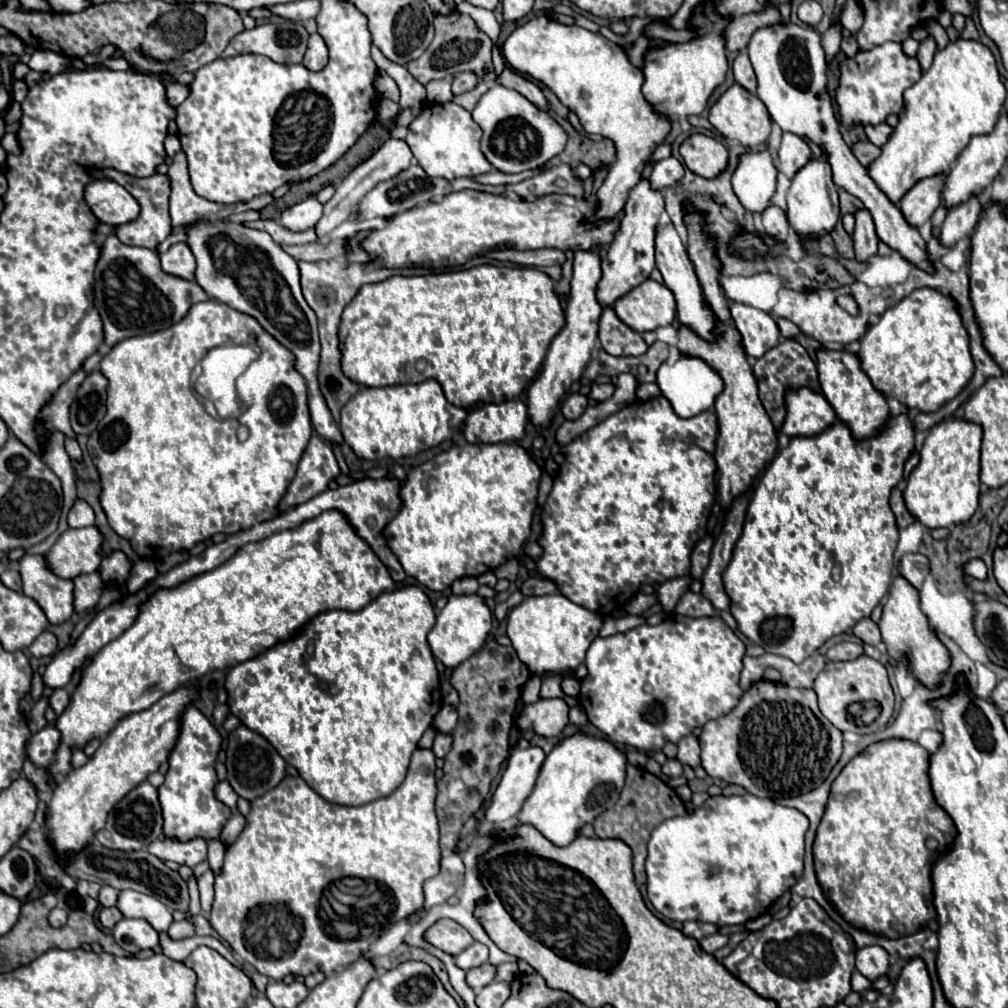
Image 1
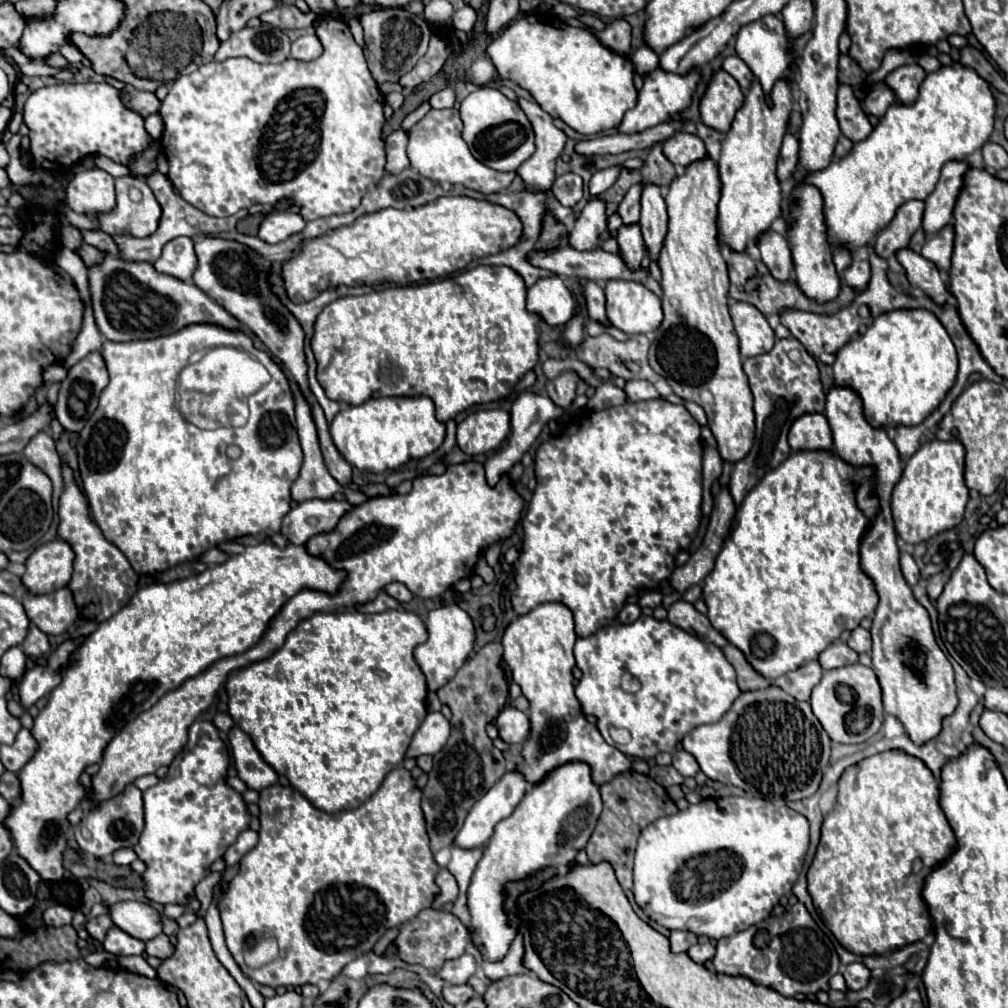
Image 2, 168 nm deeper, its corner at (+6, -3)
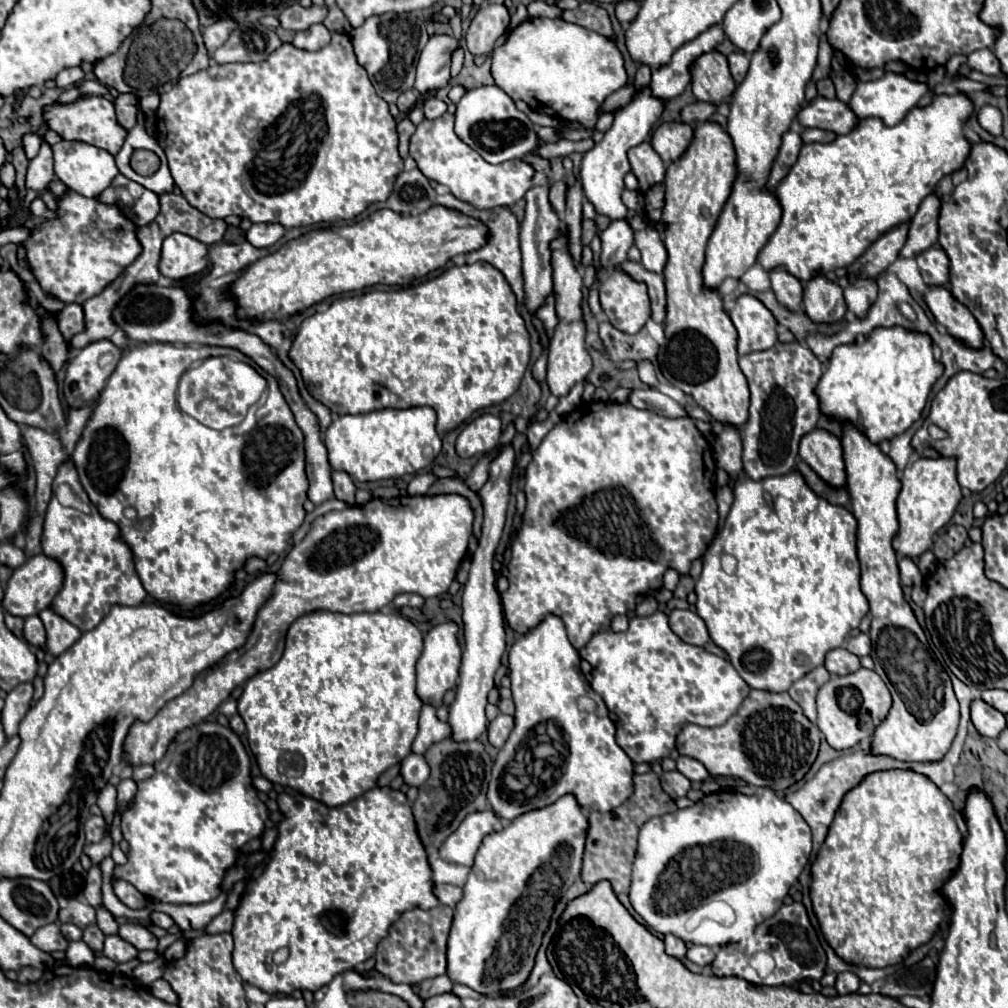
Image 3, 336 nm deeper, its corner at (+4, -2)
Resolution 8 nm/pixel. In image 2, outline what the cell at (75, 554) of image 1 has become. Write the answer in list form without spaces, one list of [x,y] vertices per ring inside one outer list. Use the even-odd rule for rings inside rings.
[[[55,538],[27,558],[23,586],[35,594],[47,594],[57,588],[63,588],[71,582],[73,576],[75,552],[67,540]]]

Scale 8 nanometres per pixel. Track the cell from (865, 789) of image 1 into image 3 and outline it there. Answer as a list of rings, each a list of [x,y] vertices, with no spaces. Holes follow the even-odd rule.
[[[879,771],[871,773],[871,777],[865,777],[847,797],[843,799],[843,805],[839,807],[839,813],[835,815],[835,821],[829,827],[829,835],[825,843],[821,845],[821,851],[817,859],[811,865],[811,901],[813,901],[813,911],[817,915],[819,927],[827,939],[827,943],[833,947],[833,951],[849,965],[863,965],[863,967],[887,967],[887,965],[897,965],[901,963],[913,949],[925,945],[937,931],[939,923],[949,915],[949,903],[941,895],[943,883],[955,873],[959,867],[963,851],[963,835],[957,829],[955,823],[955,809],[951,801],[939,791],[939,787],[925,775],[919,775],[915,771]]]

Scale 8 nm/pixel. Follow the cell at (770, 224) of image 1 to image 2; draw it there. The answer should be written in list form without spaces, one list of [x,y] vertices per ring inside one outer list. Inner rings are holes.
[[[767,230],[759,236],[757,240],[759,250],[761,250],[761,260],[777,280],[789,280],[791,270],[793,270],[793,260],[791,260],[791,250],[789,242],[783,234],[775,230]]]

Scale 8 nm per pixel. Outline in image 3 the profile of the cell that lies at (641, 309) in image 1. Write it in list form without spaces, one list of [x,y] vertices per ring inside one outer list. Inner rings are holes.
[[[615,269],[601,285],[599,285],[599,297],[601,297],[601,307],[605,309],[609,321],[617,327],[623,329],[625,333],[637,333],[645,321],[651,317],[651,307],[649,307],[649,295],[647,295],[647,285],[641,281],[635,281],[631,275],[625,271]]]

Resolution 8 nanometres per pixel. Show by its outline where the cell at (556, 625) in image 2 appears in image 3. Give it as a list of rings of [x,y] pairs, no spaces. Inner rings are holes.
[[[555,615],[545,617],[531,633],[517,639],[515,645],[511,647],[509,677],[511,677],[511,693],[513,693],[513,701],[515,701],[515,713],[513,713],[515,727],[513,727],[509,739],[505,741],[505,745],[499,749],[499,755],[493,763],[489,791],[487,791],[487,801],[499,819],[513,821],[515,817],[519,817],[523,813],[543,809],[543,807],[555,803],[557,799],[561,799],[567,793],[571,793],[577,799],[577,803],[581,805],[583,811],[601,811],[601,813],[619,807],[621,803],[625,803],[631,797],[633,787],[635,787],[633,785],[633,761],[619,747],[619,743],[615,739],[615,723],[609,717],[609,709],[605,707],[603,699],[587,683],[585,675],[579,669],[579,663],[581,663],[579,653],[569,643],[563,621],[559,621],[559,617],[555,617]],[[583,695],[587,695],[599,703],[597,713],[579,711],[577,699]],[[521,747],[525,747],[523,763],[525,763],[525,771],[527,771],[525,773],[527,781],[521,783],[521,779],[519,779],[519,791],[511,791],[509,787],[503,785],[503,777],[505,777],[507,765],[511,761],[515,761]]]

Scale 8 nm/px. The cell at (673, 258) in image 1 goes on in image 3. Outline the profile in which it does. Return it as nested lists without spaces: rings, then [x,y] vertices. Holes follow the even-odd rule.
[[[647,139],[629,149],[629,163],[639,179],[639,191],[647,191],[647,187],[661,183],[665,177],[665,165]]]

